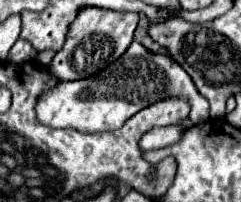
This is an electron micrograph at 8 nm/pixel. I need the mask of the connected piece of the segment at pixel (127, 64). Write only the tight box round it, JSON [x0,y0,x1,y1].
[36,41,210,133]

